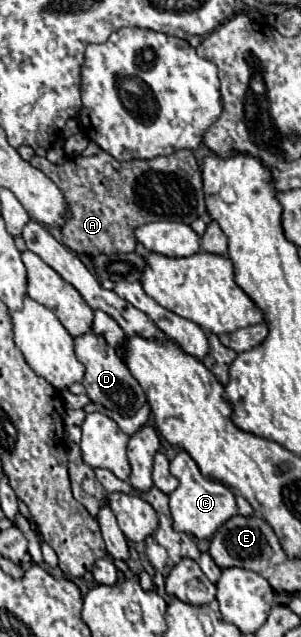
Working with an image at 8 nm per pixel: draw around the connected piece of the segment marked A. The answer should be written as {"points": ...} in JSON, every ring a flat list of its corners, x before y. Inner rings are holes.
{"points":[[99,150,95,156,79,154,75,158,67,158,61,166,51,164,43,156,33,156,29,164,41,170,65,194,67,214,59,234,61,234,61,242,77,254,89,254,89,256,127,254,133,252,133,230,147,222,171,220,171,222,191,224,197,218,207,218,201,172,191,150,177,150,171,156,157,156,151,160,129,160,129,162,115,160,111,154]]}

